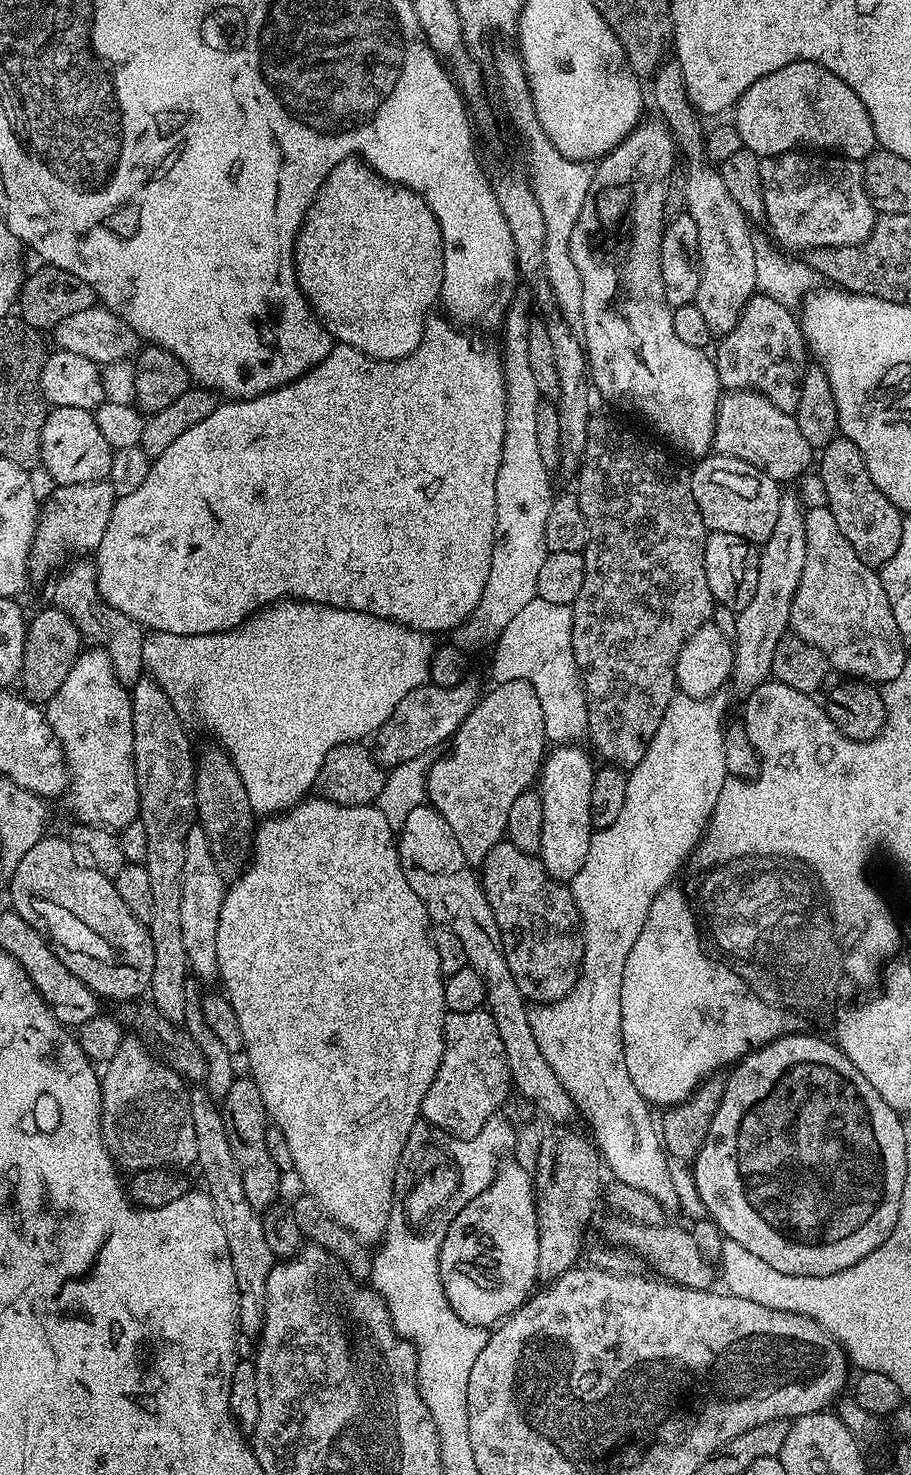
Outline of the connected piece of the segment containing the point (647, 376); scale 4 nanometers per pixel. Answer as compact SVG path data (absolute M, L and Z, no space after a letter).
M645 119L636 125L636 129L628 135L613 152L601 156L592 173L592 181L586 194L586 202L582 202L582 214L578 214L578 222L574 222L574 234L570 234L570 258L574 258L574 266L578 269L578 278L582 278L582 322L578 325L584 341L584 351L588 357L588 370L591 383L609 400L628 412L637 412L662 439L665 445L673 444L680 452L688 456L703 458L713 451L716 438L716 417L720 410L722 389L716 361L703 348L686 346L686 342L674 334L674 318L672 309L666 302L666 294L662 286L662 270L660 269L660 240L664 237L666 219L663 216L663 203L666 197L667 180L673 168L678 164L678 145L672 139L671 131L663 119Z

